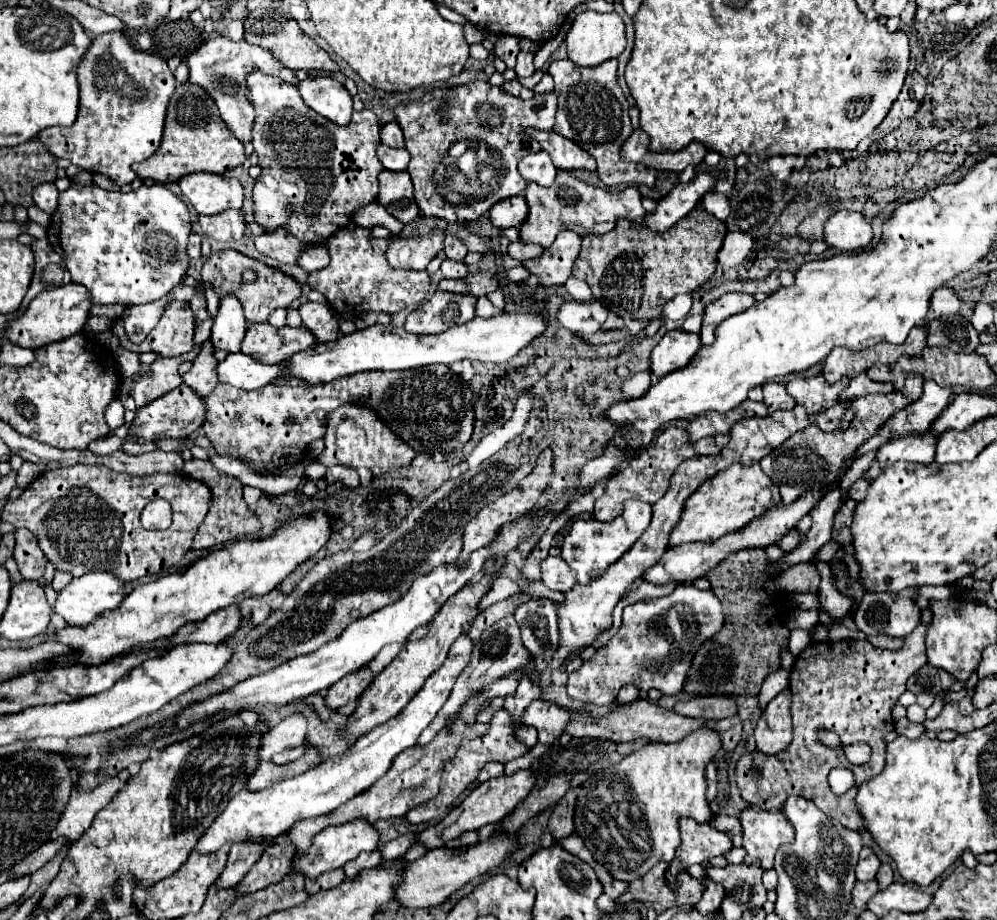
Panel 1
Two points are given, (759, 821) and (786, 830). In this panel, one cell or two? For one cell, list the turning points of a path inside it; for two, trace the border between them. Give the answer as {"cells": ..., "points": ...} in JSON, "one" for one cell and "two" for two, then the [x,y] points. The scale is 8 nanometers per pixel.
{"cells":"one","points":[[771,827]]}

